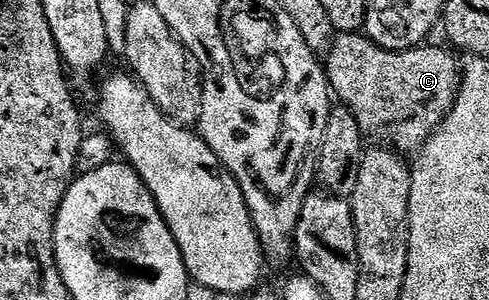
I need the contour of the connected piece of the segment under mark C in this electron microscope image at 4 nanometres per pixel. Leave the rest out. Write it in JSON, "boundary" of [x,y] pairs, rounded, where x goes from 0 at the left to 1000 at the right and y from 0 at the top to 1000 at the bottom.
{"boundary":[[[740,110],[685,113],[663,183],[667,263],[689,340],[708,357],[728,397],[742,453],[757,460],[759,450],[773,463],[765,470],[787,470],[822,510],[853,507],[912,400],[937,320],[941,210],[935,193],[928,200],[933,183],[926,167],[910,170],[904,157],[879,153],[845,157],[838,170],[796,170],[769,150]]]}

